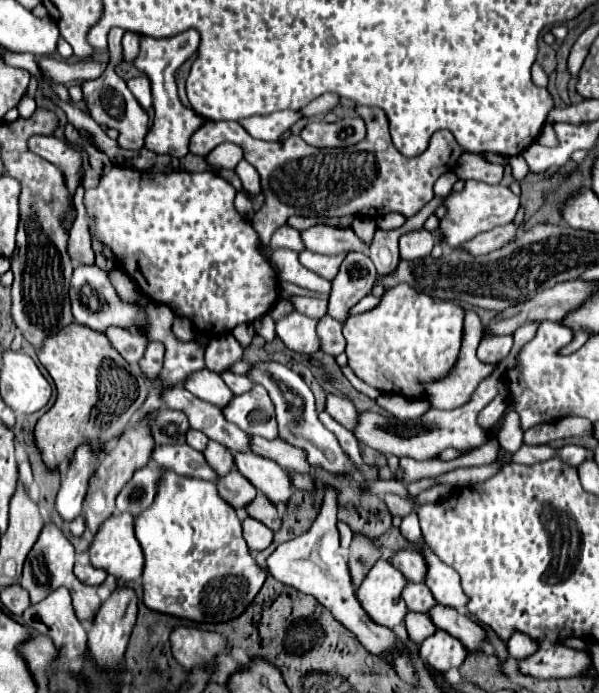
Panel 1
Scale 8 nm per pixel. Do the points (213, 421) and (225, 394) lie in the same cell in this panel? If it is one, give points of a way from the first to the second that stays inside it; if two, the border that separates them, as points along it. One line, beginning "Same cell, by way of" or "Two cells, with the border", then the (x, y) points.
Two cells, with the border (181, 384), (182, 390), (187, 390), (190, 394), (193, 394), (195, 397), (198, 397), (202, 402), (211, 403), (211, 405), (222, 408)

